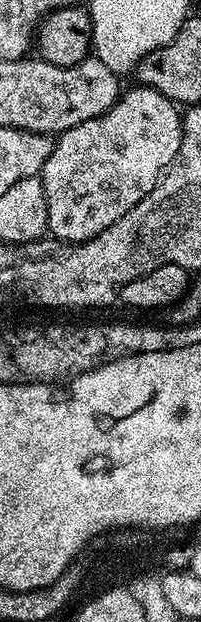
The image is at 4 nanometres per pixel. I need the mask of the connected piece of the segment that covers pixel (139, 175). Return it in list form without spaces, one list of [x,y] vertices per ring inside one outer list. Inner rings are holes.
[[[137,87],[121,94],[115,105],[104,115],[96,119],[88,119],[71,129],[57,134],[52,155],[48,155],[48,163],[44,163],[42,186],[48,207],[46,220],[49,232],[55,233],[62,241],[81,243],[91,241],[100,231],[112,227],[116,219],[120,219],[144,195],[156,187],[166,168],[176,159],[182,142],[182,118],[179,106],[169,101],[160,91],[149,87]]]

